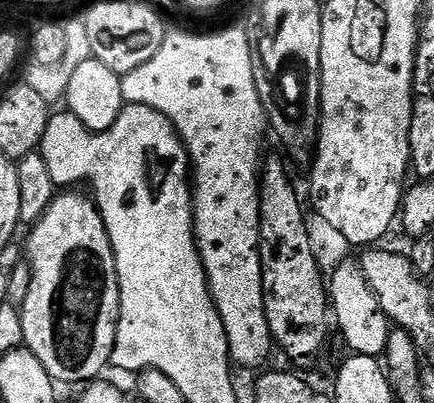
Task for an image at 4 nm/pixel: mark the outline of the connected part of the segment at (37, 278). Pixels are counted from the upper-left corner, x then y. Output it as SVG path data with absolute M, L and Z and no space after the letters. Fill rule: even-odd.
M70 189L65 192L67 195L62 195L62 193L55 194L52 205L48 205L44 217L40 217L40 221L29 228L30 240L25 240L24 251L31 265L32 283L31 288L28 290L27 300L24 301L20 310L22 312L22 320L24 321L25 350L32 352L40 361L40 365L44 365L44 369L50 374L50 378L59 384L78 383L77 385L85 385L97 380L101 376L98 374L105 367L108 367L110 358L114 352L114 342L116 341L116 333L118 332L118 318L120 317L120 285L118 284L118 274L116 273L114 250L110 244L110 238L106 232L102 215L98 211L98 205L89 194L77 195L76 191Z

